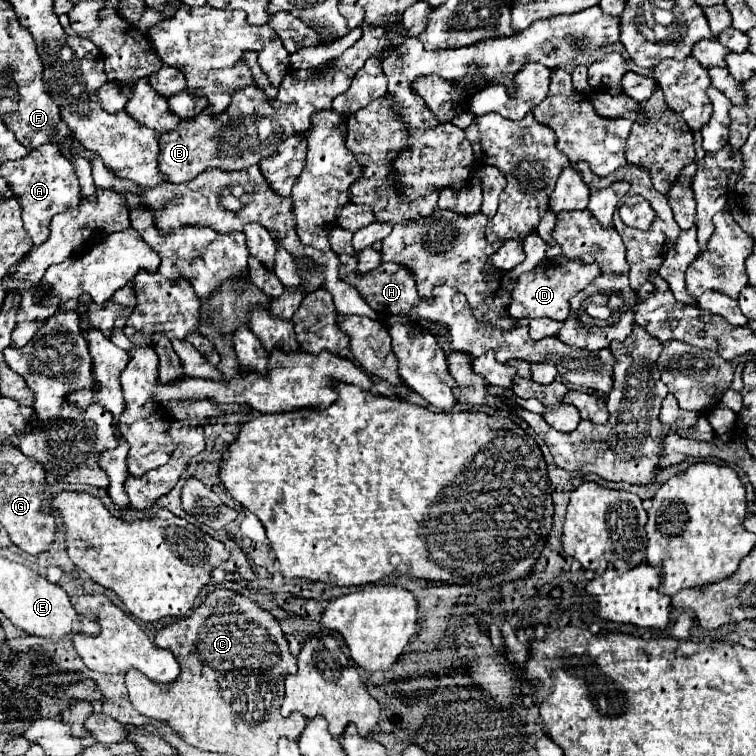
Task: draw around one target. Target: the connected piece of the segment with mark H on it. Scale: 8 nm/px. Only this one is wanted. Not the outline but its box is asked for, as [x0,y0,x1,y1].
[329,227,419,317]

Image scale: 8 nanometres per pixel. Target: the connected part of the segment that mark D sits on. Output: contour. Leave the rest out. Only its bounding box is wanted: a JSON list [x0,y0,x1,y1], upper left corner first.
[509,255,601,321]

